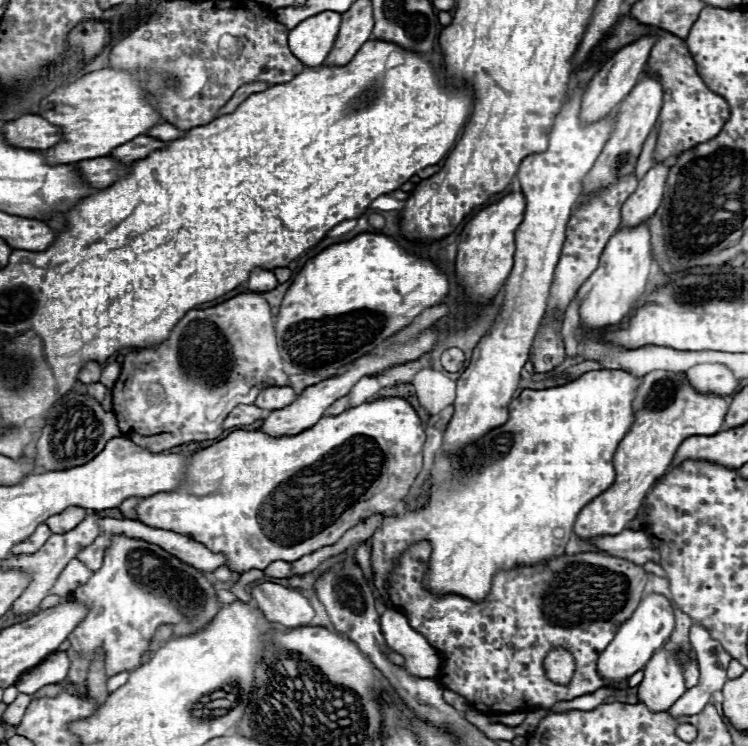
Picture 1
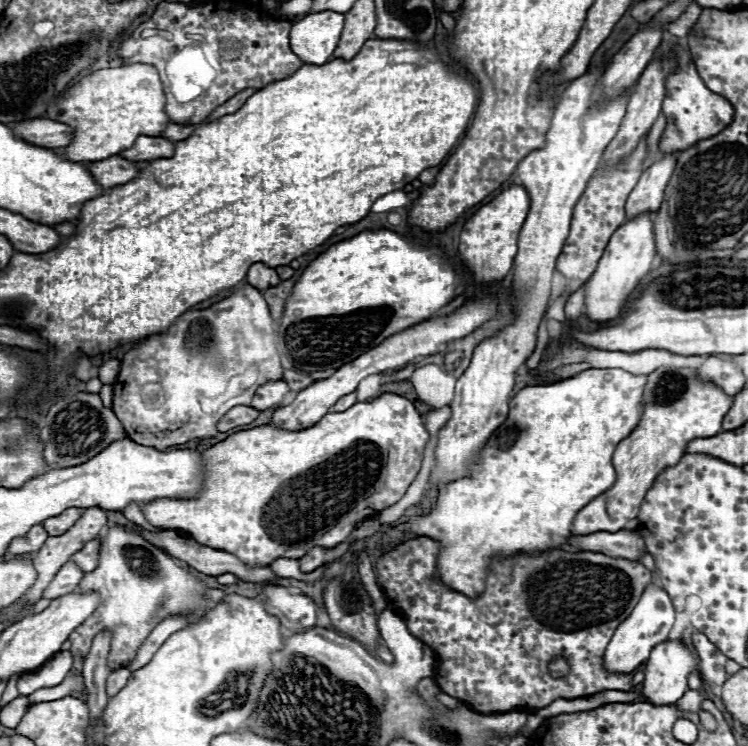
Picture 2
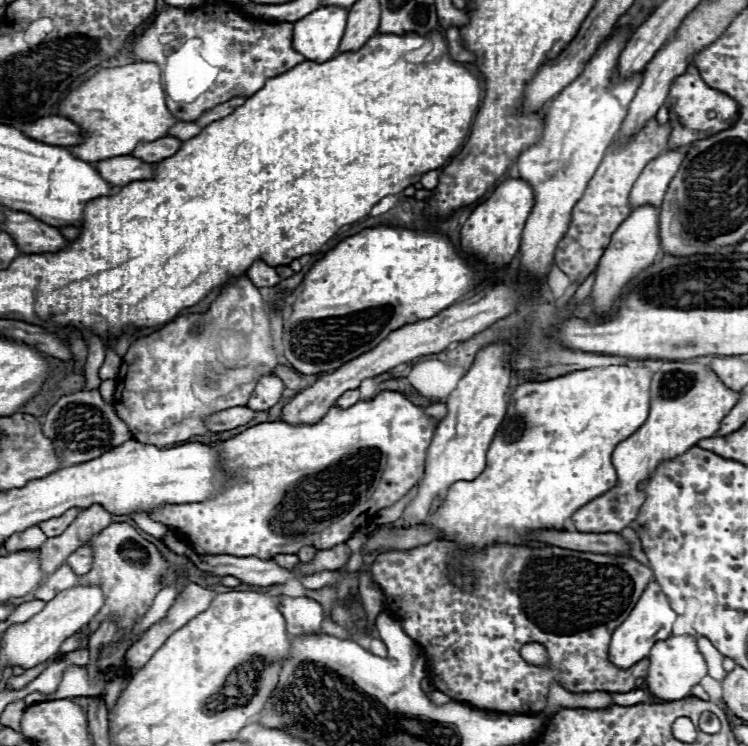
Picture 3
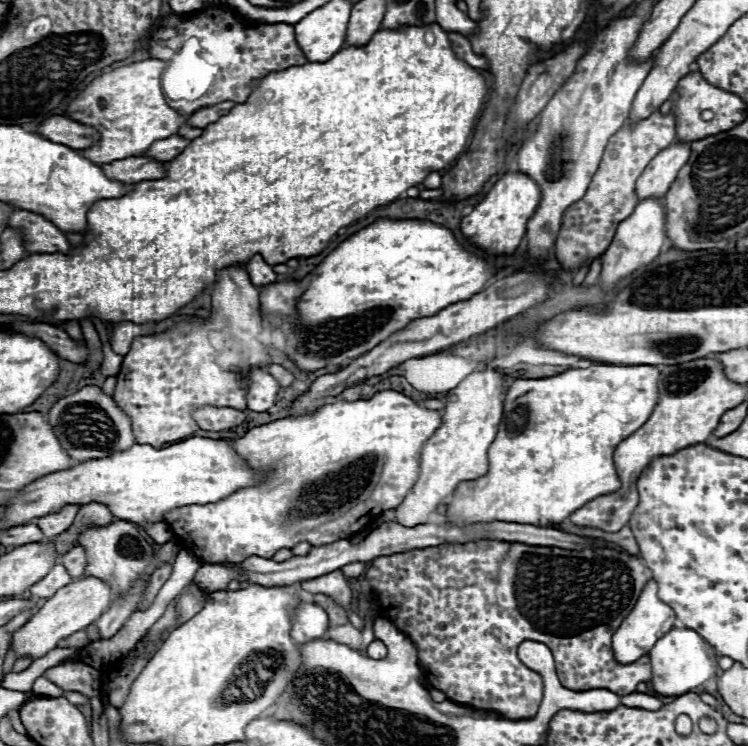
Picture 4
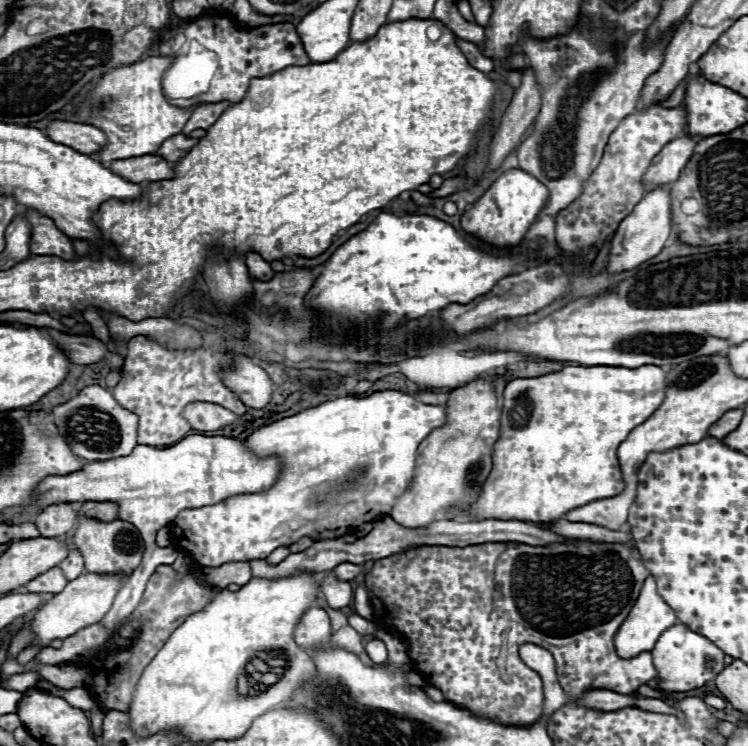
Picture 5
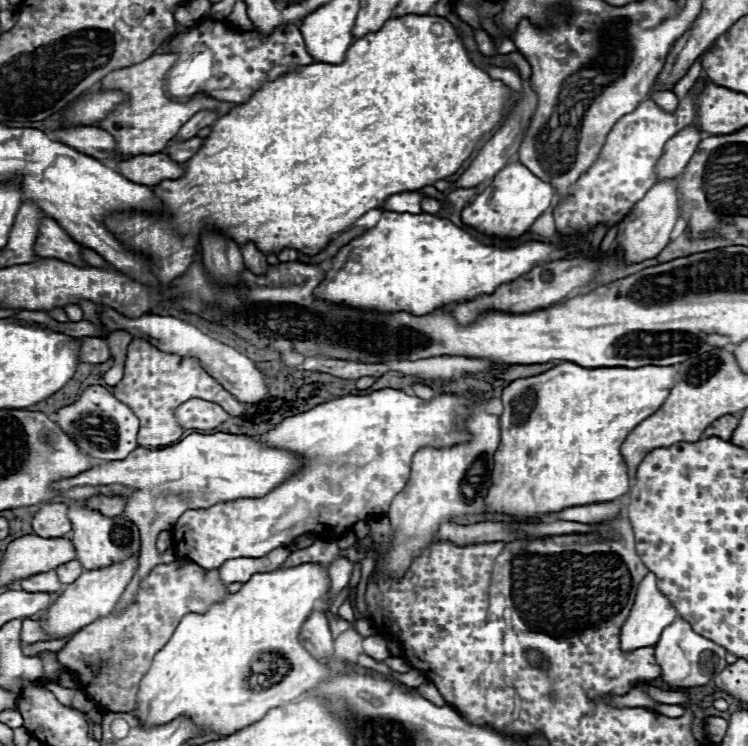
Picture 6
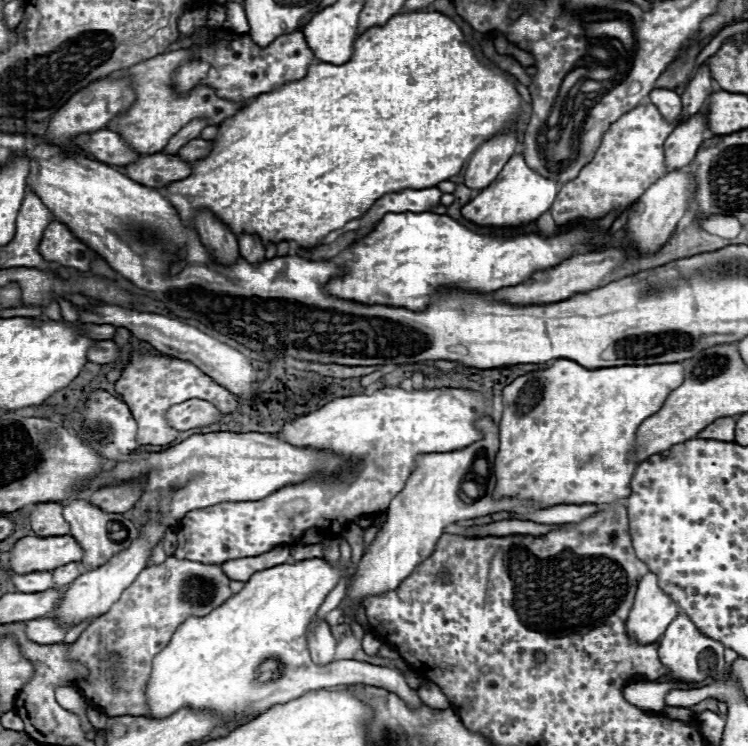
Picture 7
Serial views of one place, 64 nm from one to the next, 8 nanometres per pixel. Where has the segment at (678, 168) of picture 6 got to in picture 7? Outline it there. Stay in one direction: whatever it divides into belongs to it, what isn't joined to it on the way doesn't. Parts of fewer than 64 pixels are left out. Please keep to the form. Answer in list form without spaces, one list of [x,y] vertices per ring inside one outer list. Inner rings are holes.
[[[698,112],[688,120],[684,120],[682,124],[678,124],[664,144],[668,172],[686,168],[694,160],[706,136],[708,136],[706,112]]]

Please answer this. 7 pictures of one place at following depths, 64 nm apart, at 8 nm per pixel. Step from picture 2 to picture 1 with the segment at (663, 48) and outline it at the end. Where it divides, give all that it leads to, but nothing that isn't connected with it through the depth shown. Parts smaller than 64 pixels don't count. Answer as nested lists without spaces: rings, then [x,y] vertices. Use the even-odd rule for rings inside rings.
[[[626,16],[624,20],[620,20],[614,26],[614,32],[610,32],[598,44],[598,48],[594,48],[594,54],[598,54],[600,50],[616,52],[618,48],[622,48],[646,34],[652,34],[658,38],[650,52],[646,72],[656,74],[664,86],[664,106],[658,116],[658,142],[656,142],[656,150],[654,150],[654,158],[658,162],[658,160],[668,160],[670,156],[680,156],[684,150],[690,150],[706,140],[712,140],[722,130],[722,126],[728,122],[730,106],[722,96],[708,90],[708,86],[702,82],[702,78],[696,72],[696,64],[684,44],[684,40],[678,40],[678,36],[670,36],[670,32],[658,32],[656,28],[646,28],[646,24],[642,26],[636,20]]]

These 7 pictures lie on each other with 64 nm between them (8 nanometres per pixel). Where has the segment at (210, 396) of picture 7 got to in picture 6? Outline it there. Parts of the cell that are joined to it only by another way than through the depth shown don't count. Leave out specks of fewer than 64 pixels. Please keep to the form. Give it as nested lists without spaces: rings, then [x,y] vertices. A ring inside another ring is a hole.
[[[132,340],[126,354],[126,368],[124,378],[114,386],[114,396],[122,400],[126,406],[132,408],[132,412],[140,420],[140,432],[138,432],[138,444],[140,446],[168,446],[180,440],[182,428],[174,422],[174,408],[178,404],[190,400],[190,398],[202,398],[216,402],[222,406],[228,414],[240,416],[244,406],[240,402],[234,402],[234,396],[224,390],[212,376],[208,376],[198,360],[194,358],[180,358],[174,354],[160,352],[146,340]]]

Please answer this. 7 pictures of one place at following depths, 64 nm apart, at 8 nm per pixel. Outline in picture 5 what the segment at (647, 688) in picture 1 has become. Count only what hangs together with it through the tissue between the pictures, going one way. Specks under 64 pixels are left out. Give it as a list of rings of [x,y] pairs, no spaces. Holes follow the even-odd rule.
[[[674,624],[662,632],[652,648],[652,660],[658,670],[658,688],[662,692],[686,692],[714,680],[724,668],[724,652],[704,636],[692,632],[686,624]]]

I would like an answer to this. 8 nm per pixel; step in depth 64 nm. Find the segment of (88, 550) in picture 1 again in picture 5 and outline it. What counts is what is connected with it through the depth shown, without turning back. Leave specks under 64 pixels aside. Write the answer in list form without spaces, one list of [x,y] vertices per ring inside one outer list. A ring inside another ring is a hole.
[[[72,550],[70,556],[58,566],[60,566],[60,570],[62,570],[66,580],[76,580],[80,574],[84,574],[84,560],[82,560],[78,550]]]

